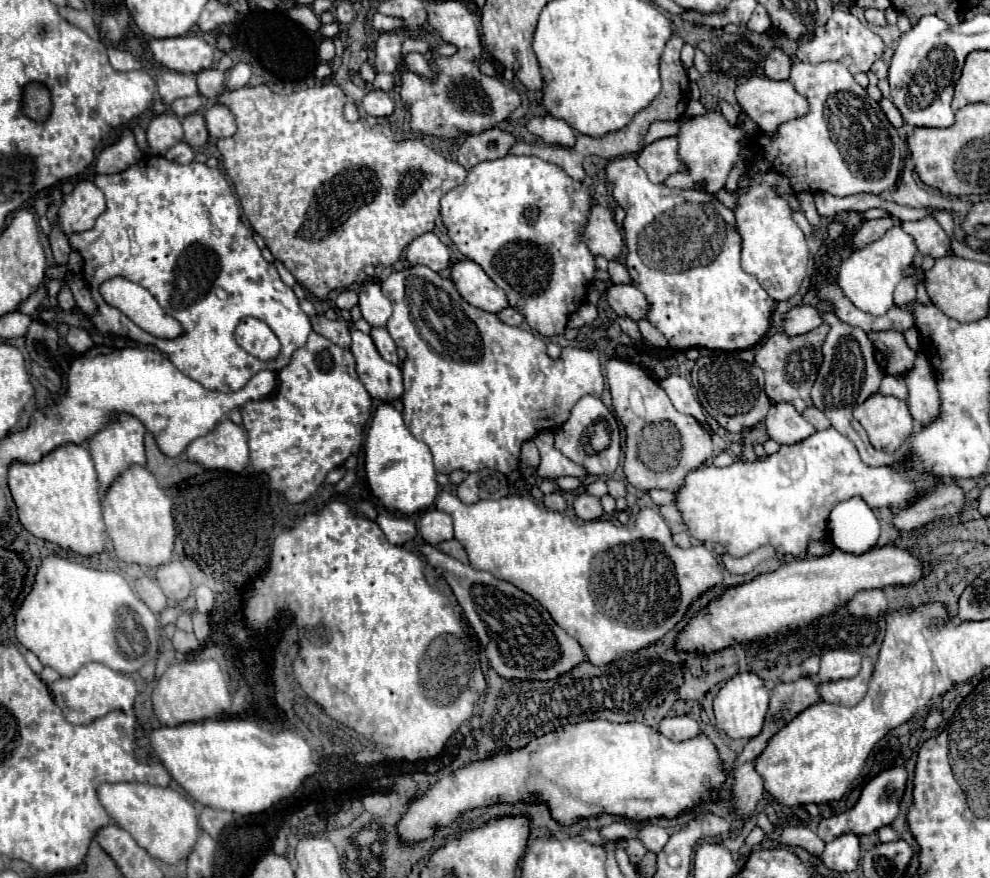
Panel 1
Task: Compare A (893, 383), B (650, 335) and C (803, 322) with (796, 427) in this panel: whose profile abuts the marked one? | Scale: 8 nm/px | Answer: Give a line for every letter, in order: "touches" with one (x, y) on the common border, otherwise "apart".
A: apart
B: apart
C: apart

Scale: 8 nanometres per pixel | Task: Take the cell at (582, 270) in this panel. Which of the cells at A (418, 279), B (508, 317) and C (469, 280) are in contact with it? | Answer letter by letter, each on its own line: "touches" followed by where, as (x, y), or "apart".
A: touches (534, 331)
B: touches (520, 312)
C: touches (489, 277)

